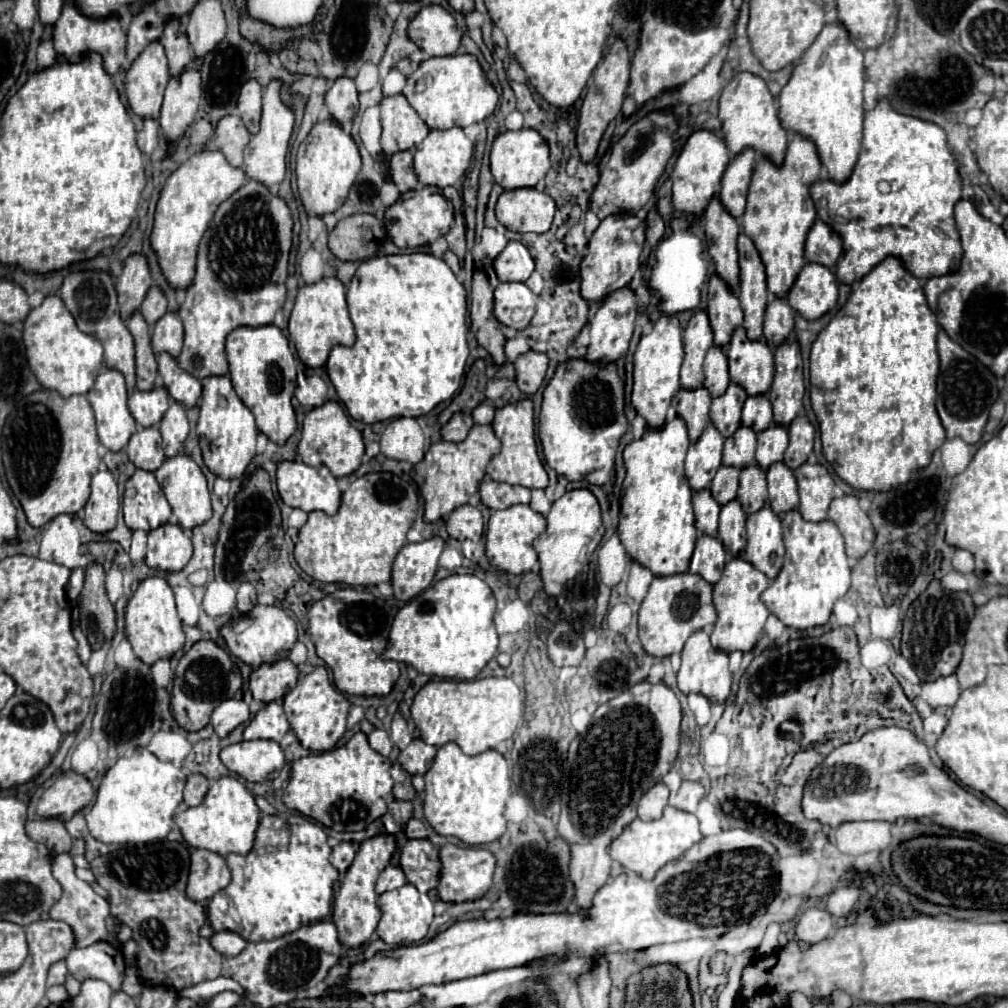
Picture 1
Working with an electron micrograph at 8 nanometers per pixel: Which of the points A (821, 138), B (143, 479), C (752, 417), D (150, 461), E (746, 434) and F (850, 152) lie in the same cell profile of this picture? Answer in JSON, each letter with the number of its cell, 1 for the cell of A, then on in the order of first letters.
{"A":1,"B":2,"C":3,"D":4,"E":5,"F":1}

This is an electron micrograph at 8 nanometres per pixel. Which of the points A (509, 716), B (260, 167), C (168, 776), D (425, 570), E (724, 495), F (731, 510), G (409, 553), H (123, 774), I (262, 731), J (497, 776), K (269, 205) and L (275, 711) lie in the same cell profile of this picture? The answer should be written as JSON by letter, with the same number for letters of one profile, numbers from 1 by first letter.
{"A":1,"B":2,"C":3,"D":4,"E":5,"F":6,"G":4,"H":3,"I":7,"J":8,"K":9,"L":7}

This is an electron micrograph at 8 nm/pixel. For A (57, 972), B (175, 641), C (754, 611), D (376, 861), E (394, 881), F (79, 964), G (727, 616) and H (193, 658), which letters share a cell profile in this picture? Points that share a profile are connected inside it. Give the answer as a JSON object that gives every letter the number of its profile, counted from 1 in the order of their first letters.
{"A":1,"B":2,"C":3,"D":4,"E":5,"F":6,"G":3,"H":7}

